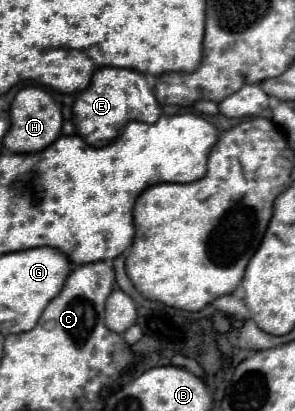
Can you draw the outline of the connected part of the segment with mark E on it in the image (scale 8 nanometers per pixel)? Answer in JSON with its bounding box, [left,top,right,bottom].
[72,67,162,147]

